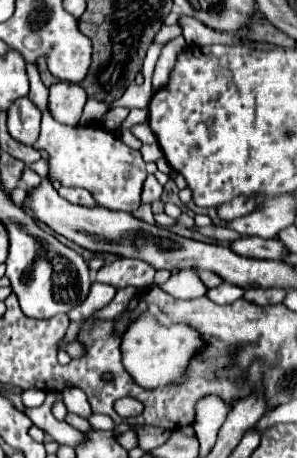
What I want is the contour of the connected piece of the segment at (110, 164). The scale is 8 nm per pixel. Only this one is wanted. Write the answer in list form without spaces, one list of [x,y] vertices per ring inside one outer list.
[[[28,65],[30,75],[30,93],[28,99],[42,111],[42,125],[36,143],[32,145],[38,151],[48,151],[50,155],[50,173],[52,181],[58,179],[68,187],[82,187],[92,193],[96,205],[132,213],[140,207],[140,187],[146,179],[146,163],[140,151],[126,147],[112,131],[92,127],[68,127],[58,123],[48,111],[48,87],[40,81],[36,65]]]

